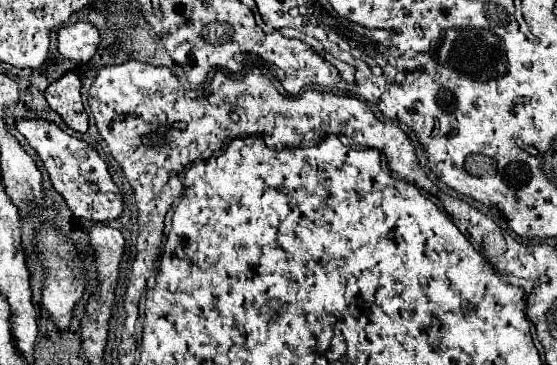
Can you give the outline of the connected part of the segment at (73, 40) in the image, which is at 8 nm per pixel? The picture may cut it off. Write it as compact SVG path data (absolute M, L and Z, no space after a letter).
M73 23L57 31L57 49L65 59L87 63L99 45L99 31L89 23Z

